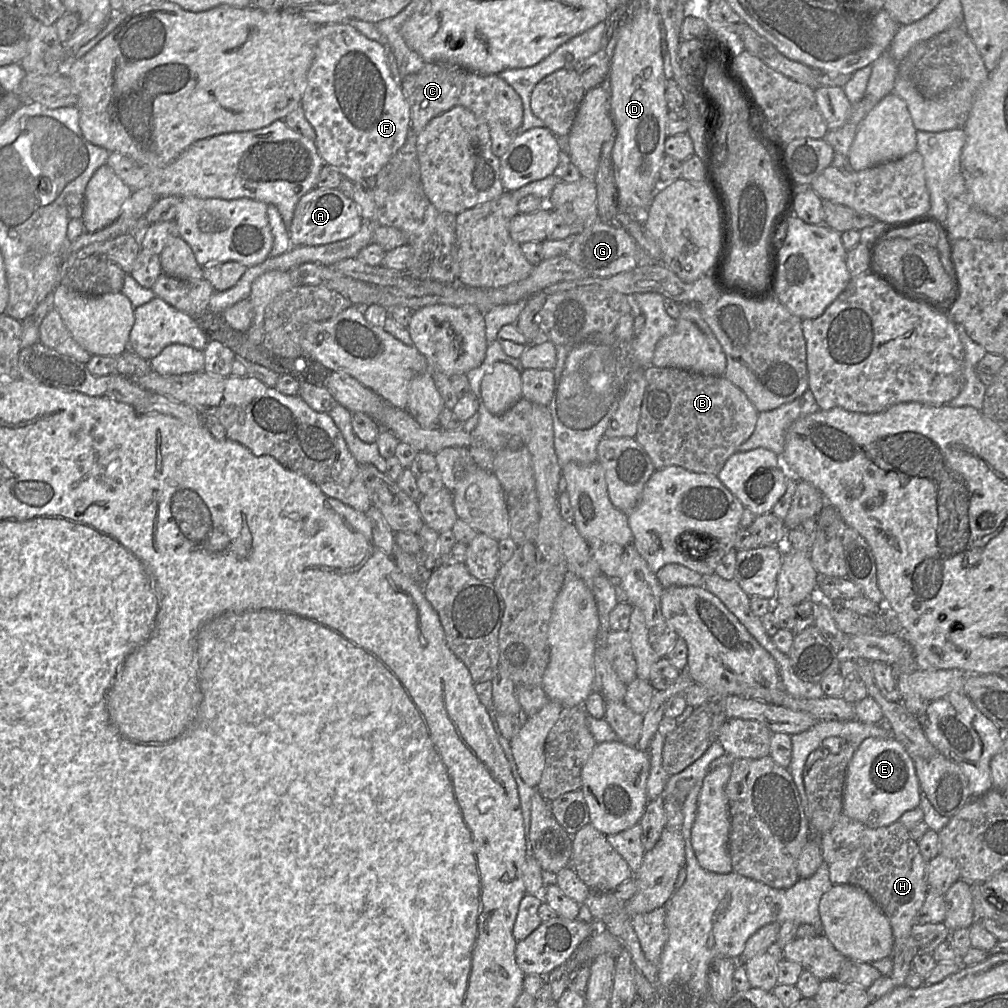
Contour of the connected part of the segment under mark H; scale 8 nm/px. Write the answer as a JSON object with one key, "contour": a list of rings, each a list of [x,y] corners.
{"contour":[[[842,813],[831,830],[819,836],[819,845],[823,862],[828,865],[829,878],[833,885],[850,884],[861,887],[888,918],[894,936],[894,947],[891,955],[893,970],[890,977],[895,987],[905,985],[905,979],[912,969],[914,958],[907,948],[907,939],[928,892],[925,875],[927,861],[922,857],[917,841],[911,838],[910,832],[899,821],[885,827],[869,828]]]}

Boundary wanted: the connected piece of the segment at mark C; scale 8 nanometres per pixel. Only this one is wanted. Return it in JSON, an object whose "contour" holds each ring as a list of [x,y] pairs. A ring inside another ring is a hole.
{"contour":[[[425,63],[422,69],[401,78],[401,88],[410,107],[411,132],[419,135],[435,117],[461,106],[490,124],[502,123],[518,130],[523,123],[521,97],[499,75],[483,75],[456,65]]]}

